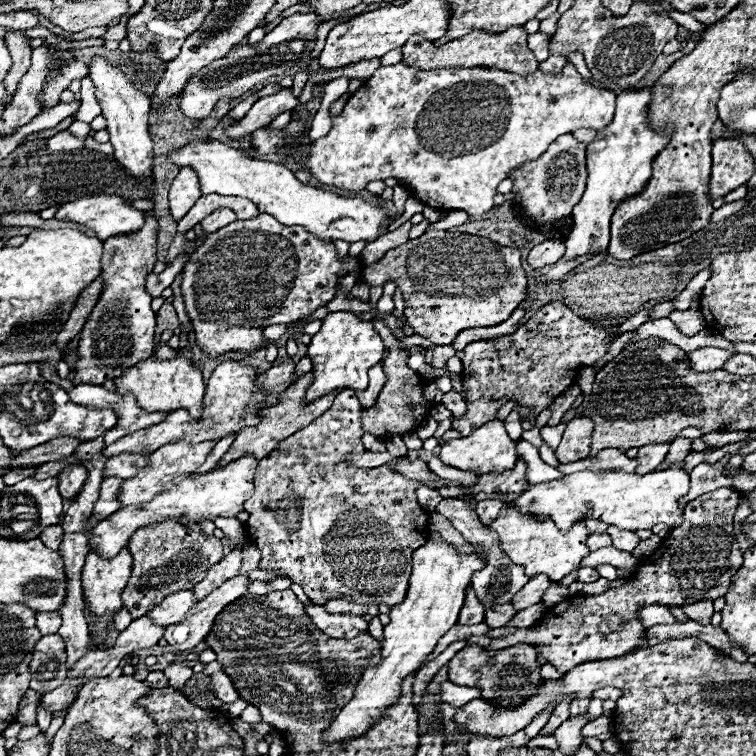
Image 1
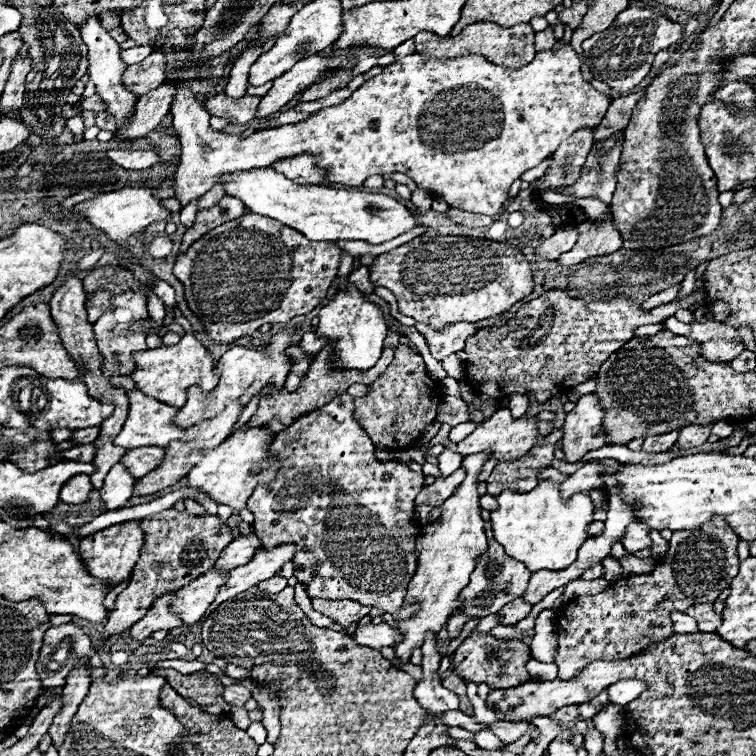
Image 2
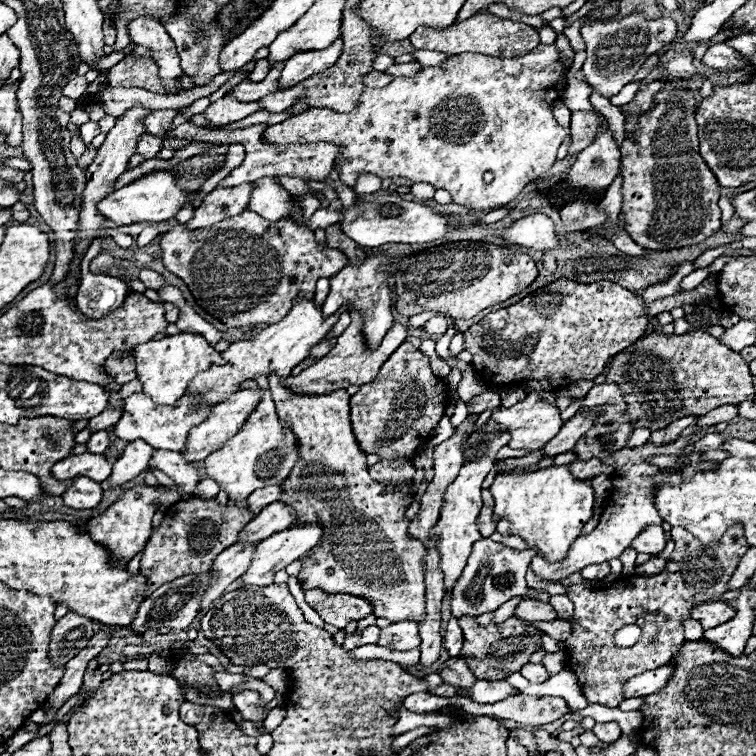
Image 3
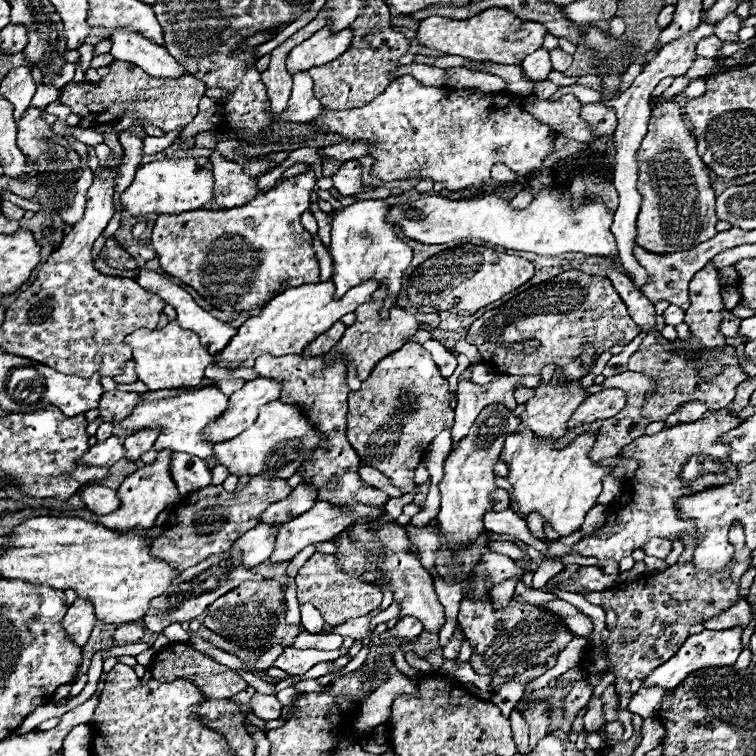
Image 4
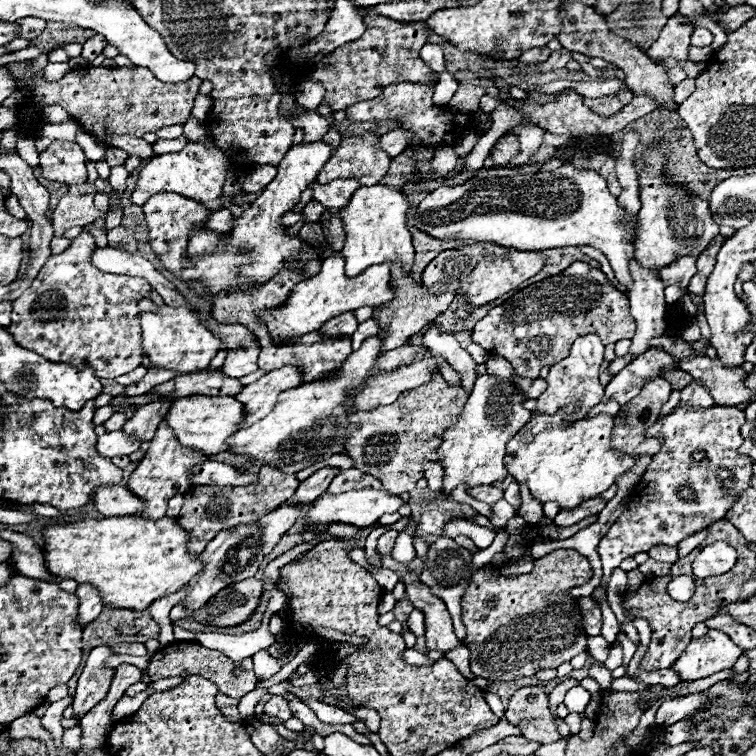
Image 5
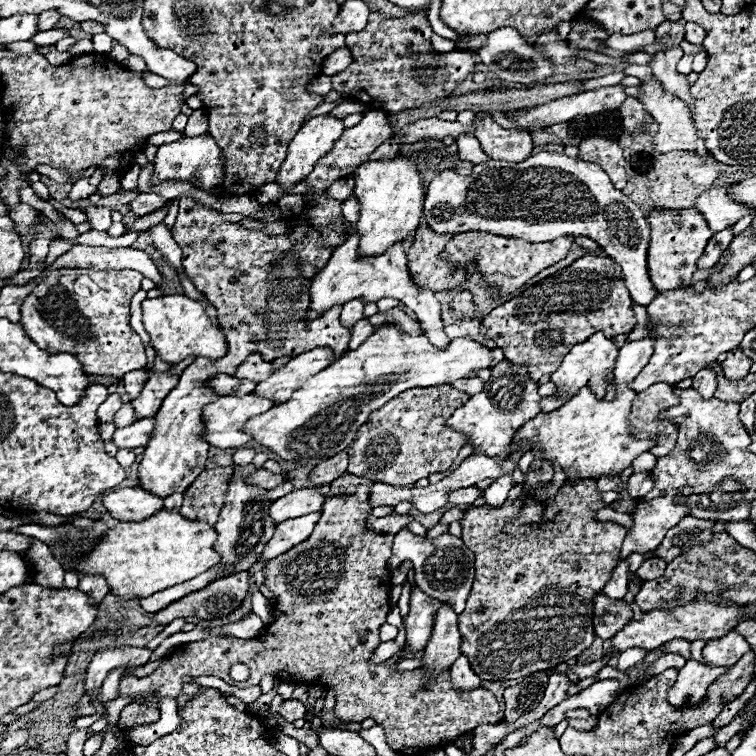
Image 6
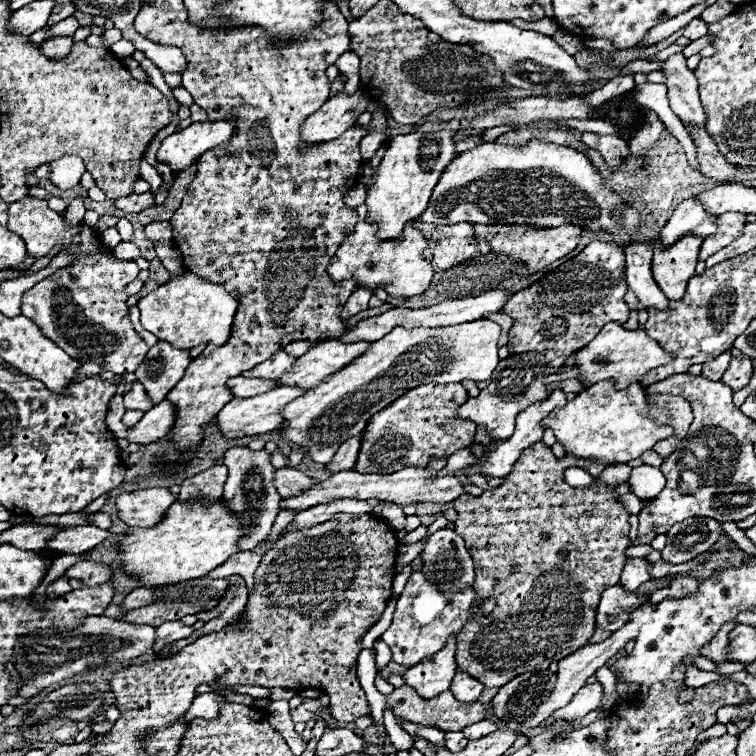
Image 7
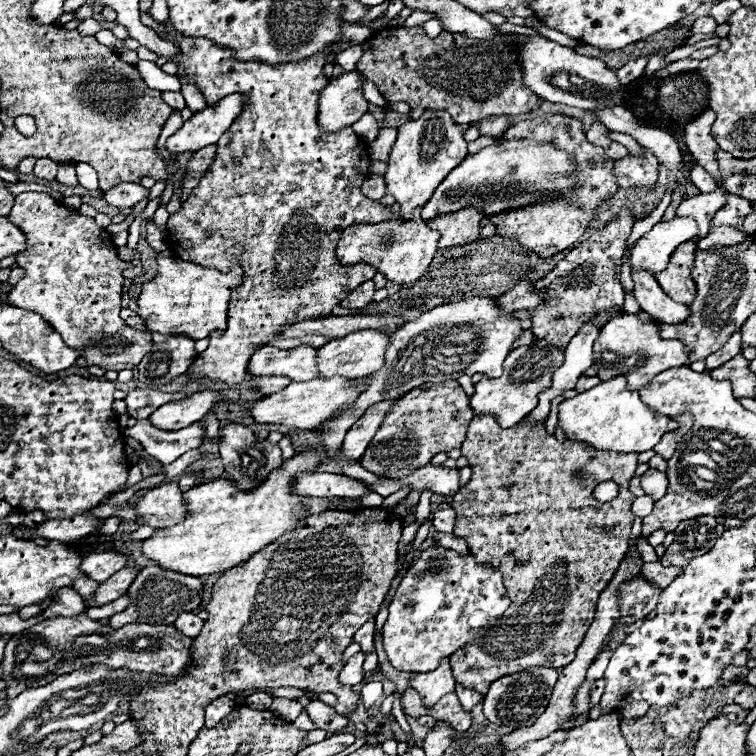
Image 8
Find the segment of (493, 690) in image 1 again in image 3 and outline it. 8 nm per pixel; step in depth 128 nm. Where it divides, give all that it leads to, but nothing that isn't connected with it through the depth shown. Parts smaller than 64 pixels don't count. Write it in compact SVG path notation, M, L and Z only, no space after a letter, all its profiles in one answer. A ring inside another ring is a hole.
M464 616L460 618L460 626L464 630L464 646L460 650L460 658L466 660L476 680L504 680L506 676L520 672L520 668L530 662L530 654L540 644L540 630L526 626L526 622L514 616L508 618L504 624L488 626L478 626L474 616Z

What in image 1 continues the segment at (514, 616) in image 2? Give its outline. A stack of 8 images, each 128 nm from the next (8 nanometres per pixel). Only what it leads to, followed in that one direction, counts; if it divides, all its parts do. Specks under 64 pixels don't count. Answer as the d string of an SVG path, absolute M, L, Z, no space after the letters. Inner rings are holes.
M504 604L504 606L498 606L498 608L488 608L486 616L484 616L484 622L490 628L502 628L506 622L512 620L514 614L516 614L516 610L512 608L512 604Z

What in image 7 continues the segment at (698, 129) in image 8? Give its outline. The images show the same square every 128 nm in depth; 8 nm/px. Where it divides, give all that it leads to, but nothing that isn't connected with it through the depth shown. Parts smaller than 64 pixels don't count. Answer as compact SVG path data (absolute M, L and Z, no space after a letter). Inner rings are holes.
M680 52L672 54L668 60L664 60L662 72L666 76L664 84L668 88L672 112L678 114L684 122L704 126L706 116L698 98L698 82L694 72L686 68L686 58Z

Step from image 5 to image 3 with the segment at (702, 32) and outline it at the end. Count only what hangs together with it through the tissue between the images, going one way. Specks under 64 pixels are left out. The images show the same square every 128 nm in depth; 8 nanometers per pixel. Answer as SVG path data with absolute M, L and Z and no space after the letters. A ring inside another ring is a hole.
M714 44L714 46L710 46L708 50L706 50L706 54L704 54L704 58L702 58L702 62L706 64L706 66L710 66L710 68L714 68L714 70L740 70L740 68L744 68L744 66L748 66L748 62L744 62L744 58L742 58L742 54L738 52L738 50L734 50L734 48L730 48L728 44Z

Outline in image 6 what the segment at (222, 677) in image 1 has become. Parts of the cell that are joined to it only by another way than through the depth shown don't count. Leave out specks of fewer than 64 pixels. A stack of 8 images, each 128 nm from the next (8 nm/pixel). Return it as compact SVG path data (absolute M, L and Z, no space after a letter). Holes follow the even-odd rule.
M284 700L284 704L280 706L280 716L286 718L288 722L294 722L298 718L306 716L306 706L300 700Z

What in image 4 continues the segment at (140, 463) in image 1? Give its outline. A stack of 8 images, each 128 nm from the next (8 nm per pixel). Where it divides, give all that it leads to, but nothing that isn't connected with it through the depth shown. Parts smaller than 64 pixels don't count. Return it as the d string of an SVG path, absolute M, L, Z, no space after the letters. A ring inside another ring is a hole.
M172 452L170 476L176 482L180 494L186 496L188 492L196 492L196 488L208 486L212 472L198 456L188 456L186 452Z

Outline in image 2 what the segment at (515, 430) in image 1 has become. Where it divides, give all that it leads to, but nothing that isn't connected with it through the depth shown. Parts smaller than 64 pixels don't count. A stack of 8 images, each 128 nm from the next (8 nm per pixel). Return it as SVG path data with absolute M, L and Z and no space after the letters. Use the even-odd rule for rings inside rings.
M510 396L508 408L510 408L510 412L512 412L514 418L524 416L524 412L526 412L526 408L528 408L528 398L526 398L526 396Z

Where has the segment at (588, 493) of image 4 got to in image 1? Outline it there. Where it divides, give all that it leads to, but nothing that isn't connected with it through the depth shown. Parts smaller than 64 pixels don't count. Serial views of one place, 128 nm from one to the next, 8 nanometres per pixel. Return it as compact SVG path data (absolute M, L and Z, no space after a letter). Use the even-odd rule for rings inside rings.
M504 504L500 510L500 516L490 524L492 530L498 532L500 548L502 552L518 566L524 566L524 572L528 578L546 574L552 582L560 582L564 576L568 576L572 570L576 570L584 556L590 554L586 546L586 538L590 536L584 522L576 522L570 532L560 532L556 526L552 526L550 520L540 522L534 516L522 516L516 512L514 504Z

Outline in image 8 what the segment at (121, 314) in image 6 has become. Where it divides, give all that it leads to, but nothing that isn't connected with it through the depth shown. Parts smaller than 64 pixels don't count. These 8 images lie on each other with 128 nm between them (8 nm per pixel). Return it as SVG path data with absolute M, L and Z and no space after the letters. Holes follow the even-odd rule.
M44 192L18 194L8 220L28 238L28 248L16 256L16 264L26 270L26 276L14 286L8 302L48 320L68 348L100 348L108 370L136 368L150 352L150 336L130 328L120 318L122 272L132 264L116 256L112 234L96 226L94 218L60 206ZM56 244L62 248L56 250Z

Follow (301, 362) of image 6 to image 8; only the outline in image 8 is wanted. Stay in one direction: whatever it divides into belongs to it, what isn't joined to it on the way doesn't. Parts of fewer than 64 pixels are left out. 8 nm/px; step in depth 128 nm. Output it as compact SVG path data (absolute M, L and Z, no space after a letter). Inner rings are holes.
M360 330L360 332L348 334L340 340L326 342L316 352L316 366L320 370L318 378L332 378L334 374L344 376L344 378L368 376L368 374L376 372L376 368L380 368L380 364L384 360L386 344L388 344L388 334L382 334L378 330Z

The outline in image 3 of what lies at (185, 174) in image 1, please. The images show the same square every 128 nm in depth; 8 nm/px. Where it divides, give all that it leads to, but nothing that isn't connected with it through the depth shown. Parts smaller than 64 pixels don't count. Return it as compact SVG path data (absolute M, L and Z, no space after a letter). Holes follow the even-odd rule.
M140 16L130 22L128 34L132 42L146 46L154 60L160 66L160 80L166 86L166 94L182 94L184 88L180 86L180 76L184 74L180 66L180 56L176 52L176 44L164 30L164 26L150 16ZM538 44L528 56L522 56L522 58L490 58L490 56L484 56L484 54L476 54L476 52L464 52L464 54L456 54L456 56L450 56L448 60L440 62L438 66L422 66L422 70L414 76L396 76L388 86L384 88L364 88L356 108L352 112L334 112L330 108L308 108L306 112L290 118L290 120L284 120L280 124L272 124L268 126L268 130L262 134L262 142L264 144L274 144L274 146L286 146L286 144L310 144L310 142L330 142L330 144L338 144L340 146L340 154L336 156L334 160L334 166L338 168L338 176L340 180L346 184L346 186L354 186L356 184L356 178L358 174L362 172L368 172L368 174L374 174L378 178L408 178L412 182L426 182L426 184L432 184L436 190L438 188L444 188L452 194L452 200L460 206L466 206L468 210L474 210L474 212L488 212L492 208L502 208L506 206L508 202L512 202L528 182L540 178L546 170L552 168L554 160L556 160L556 152L558 152L558 146L566 140L568 132L564 126L560 126L552 114L552 106L554 102L562 100L564 98L564 92L568 88L568 72L570 68L566 66L564 62L564 56L556 50L556 44ZM486 172L492 172L494 174L494 180L490 184L486 184L482 180L482 176Z

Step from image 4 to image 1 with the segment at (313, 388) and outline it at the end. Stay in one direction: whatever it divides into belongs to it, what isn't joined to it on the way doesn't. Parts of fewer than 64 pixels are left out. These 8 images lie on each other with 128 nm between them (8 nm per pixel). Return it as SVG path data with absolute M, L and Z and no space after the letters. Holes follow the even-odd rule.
M342 390L340 394L336 394L334 404L330 410L326 410L320 418L316 418L312 424L308 424L304 430L296 432L290 440L284 440L274 452L270 452L268 458L260 460L260 466L256 470L256 480L254 480L254 494L252 498L248 498L244 502L244 510L250 514L248 522L246 522L246 532L252 544L256 544L260 548L260 570L268 570L268 572L280 572L280 576L290 578L294 584L300 584L306 592L306 596L314 602L314 604L326 604L328 600L334 598L344 598L344 600L356 600L358 604L388 604L388 606L396 606L406 598L408 592L408 578L410 578L410 564L412 564L412 552L420 546L426 544L428 540L428 514L424 512L424 508L420 508L420 504L416 502L414 490L420 486L420 482L416 480L408 480L404 476L400 476L398 472L392 472L386 466L378 466L378 468L354 468L348 466L342 456L346 456L348 452L356 452L356 450L364 450L362 448L362 406L356 398L354 390Z

